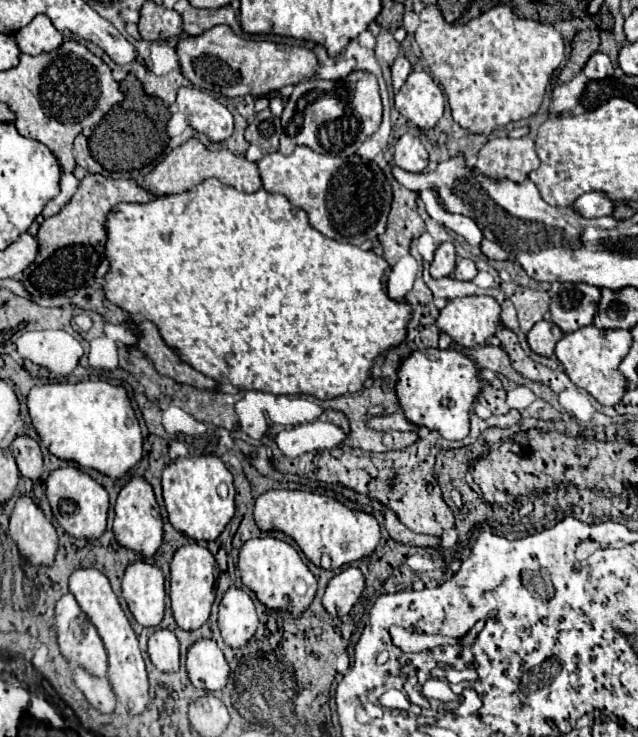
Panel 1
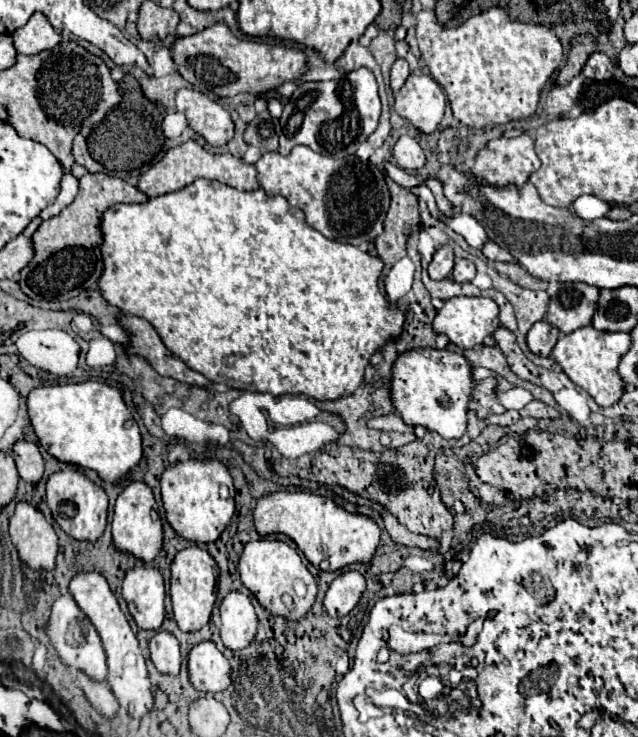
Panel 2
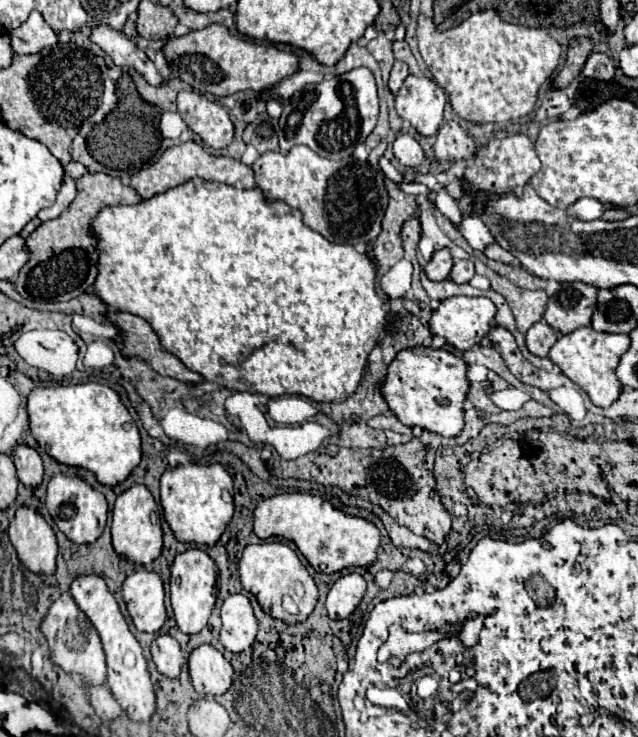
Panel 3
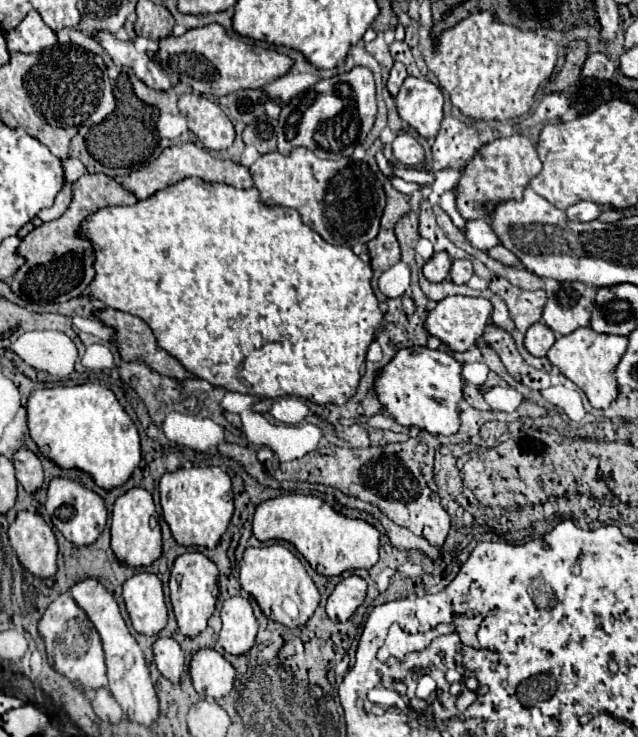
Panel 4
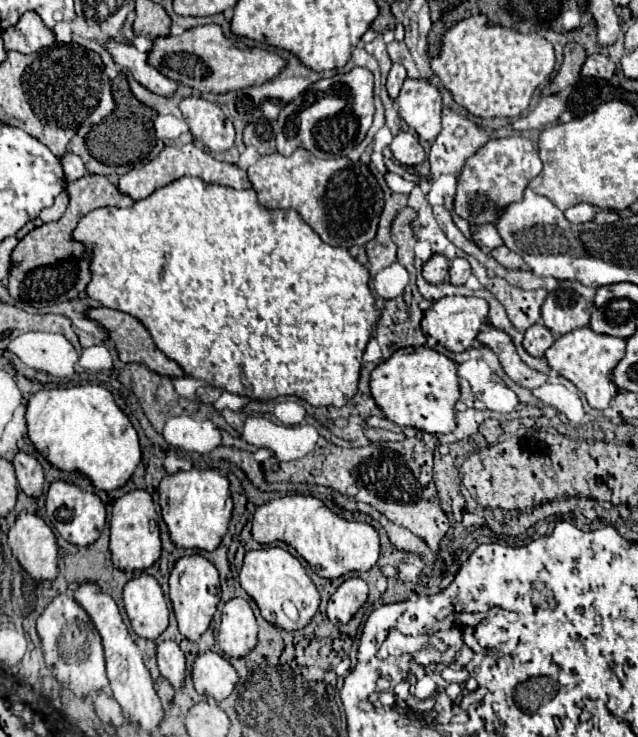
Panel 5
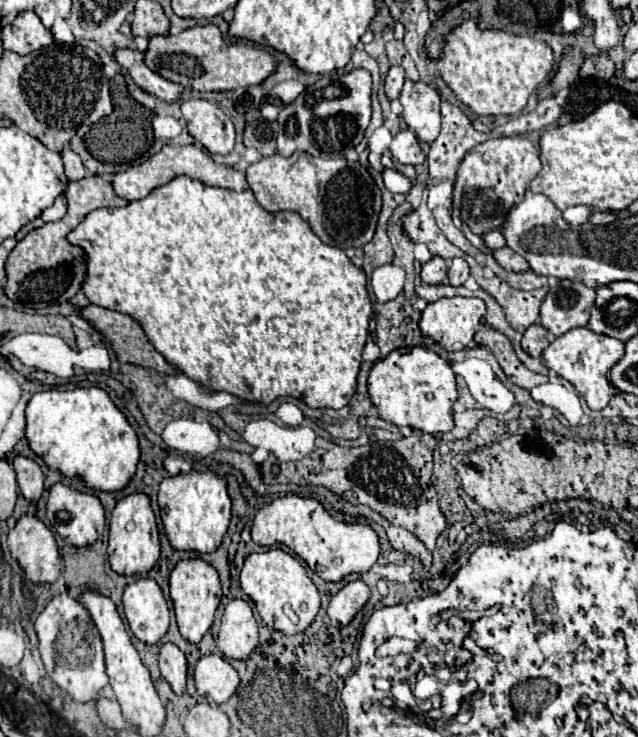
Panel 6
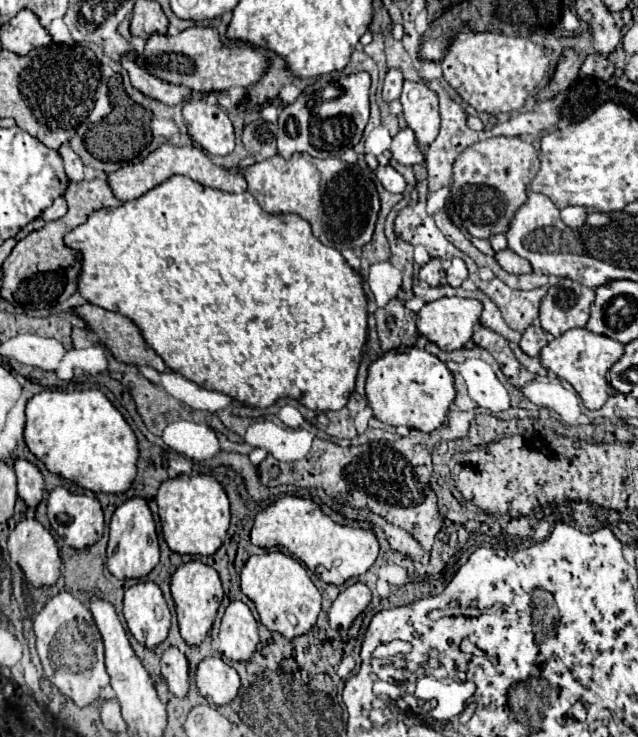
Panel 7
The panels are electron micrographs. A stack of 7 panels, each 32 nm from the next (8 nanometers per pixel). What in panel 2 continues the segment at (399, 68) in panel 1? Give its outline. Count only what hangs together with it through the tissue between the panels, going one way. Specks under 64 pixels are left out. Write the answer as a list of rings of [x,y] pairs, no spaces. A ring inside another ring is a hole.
[[[398,58],[398,60],[394,62],[394,66],[392,66],[392,72],[390,72],[390,88],[392,88],[392,92],[394,92],[394,94],[402,88],[402,84],[404,84],[404,82],[406,82],[406,78],[408,78],[408,74],[410,74],[408,62]]]

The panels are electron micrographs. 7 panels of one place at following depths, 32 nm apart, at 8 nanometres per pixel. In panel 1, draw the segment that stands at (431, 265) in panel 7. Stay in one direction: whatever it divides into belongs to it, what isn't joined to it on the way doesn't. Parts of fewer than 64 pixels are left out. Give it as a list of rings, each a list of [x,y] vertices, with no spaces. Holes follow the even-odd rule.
[[[444,242],[436,254],[434,260],[430,264],[430,276],[432,278],[444,278],[450,276],[452,270],[456,266],[456,252],[454,252],[454,244],[452,242]]]

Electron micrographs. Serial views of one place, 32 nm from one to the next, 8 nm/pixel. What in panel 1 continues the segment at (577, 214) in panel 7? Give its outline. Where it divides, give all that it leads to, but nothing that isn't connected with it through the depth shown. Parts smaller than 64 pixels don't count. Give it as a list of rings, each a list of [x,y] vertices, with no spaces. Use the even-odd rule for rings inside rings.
[[[588,192],[582,194],[572,204],[572,208],[576,208],[576,212],[580,212],[580,216],[584,218],[600,218],[600,216],[608,216],[614,210],[614,202],[600,192]]]

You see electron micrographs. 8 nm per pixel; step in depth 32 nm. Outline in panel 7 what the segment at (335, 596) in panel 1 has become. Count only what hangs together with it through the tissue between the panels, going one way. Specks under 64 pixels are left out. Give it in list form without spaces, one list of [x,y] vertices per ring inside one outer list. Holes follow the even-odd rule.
[[[356,582],[356,584],[348,586],[344,592],[340,592],[340,596],[334,600],[334,604],[328,612],[330,626],[348,630],[352,626],[352,622],[358,618],[358,614],[362,614],[368,608],[370,600],[372,600],[372,594],[366,584]]]

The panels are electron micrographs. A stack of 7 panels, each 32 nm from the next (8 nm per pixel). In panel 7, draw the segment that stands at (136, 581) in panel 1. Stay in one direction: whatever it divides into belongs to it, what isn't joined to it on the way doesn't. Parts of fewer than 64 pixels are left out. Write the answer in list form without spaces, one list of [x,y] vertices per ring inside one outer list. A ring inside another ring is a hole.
[[[138,582],[128,588],[122,614],[130,634],[146,648],[156,648],[170,632],[170,610],[154,582]]]

